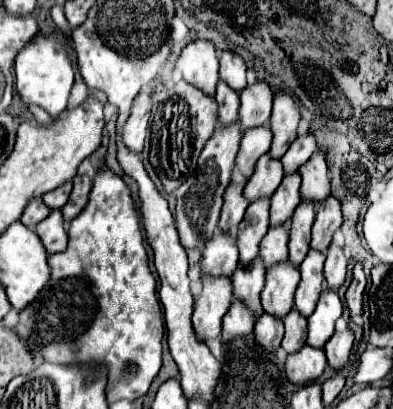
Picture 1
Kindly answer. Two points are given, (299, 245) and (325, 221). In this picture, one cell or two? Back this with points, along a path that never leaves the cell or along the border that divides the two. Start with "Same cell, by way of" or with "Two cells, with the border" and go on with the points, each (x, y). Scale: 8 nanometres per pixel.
Two cells, with the border (311, 248), (311, 230), (315, 221), (315, 214), (317, 213), (318, 203)

